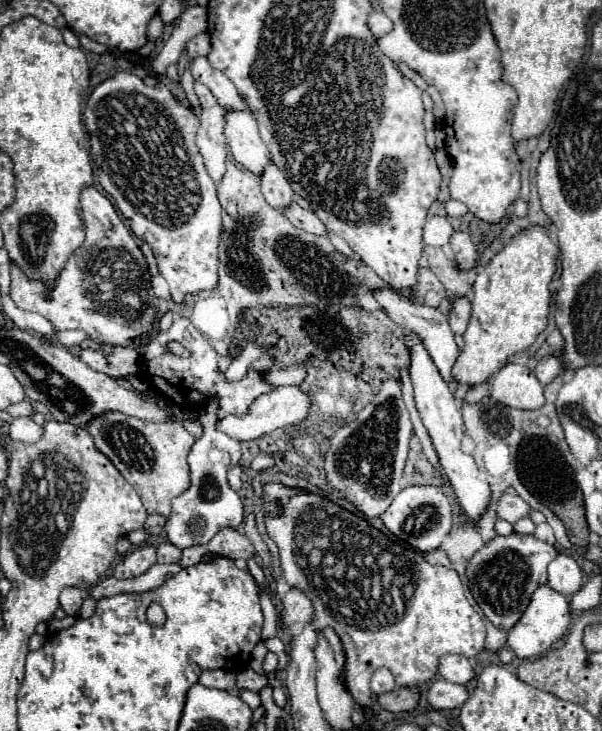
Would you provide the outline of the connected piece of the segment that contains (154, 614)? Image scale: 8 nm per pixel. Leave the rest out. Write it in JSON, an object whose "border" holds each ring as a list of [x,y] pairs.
{"border":[[[152,603],[146,611],[146,617],[148,617],[148,623],[154,625],[154,627],[162,627],[164,621],[166,621],[166,615],[164,615],[164,609],[158,605],[158,603]]]}

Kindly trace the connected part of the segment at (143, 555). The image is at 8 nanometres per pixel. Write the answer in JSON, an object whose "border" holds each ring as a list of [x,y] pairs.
{"border":[[[142,545],[130,553],[126,553],[118,565],[114,567],[116,579],[134,579],[146,573],[156,563],[156,549],[150,545]]]}

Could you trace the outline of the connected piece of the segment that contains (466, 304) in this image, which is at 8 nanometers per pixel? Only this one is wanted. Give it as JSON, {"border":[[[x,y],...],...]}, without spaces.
{"border":[[[466,297],[456,299],[456,305],[450,309],[450,327],[456,335],[464,335],[470,319],[470,301]]]}

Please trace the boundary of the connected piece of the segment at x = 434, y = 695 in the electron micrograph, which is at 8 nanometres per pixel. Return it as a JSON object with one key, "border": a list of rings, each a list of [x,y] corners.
{"border":[[[436,679],[428,689],[428,703],[434,709],[460,708],[466,699],[468,699],[468,693],[464,685],[448,683],[444,679]]]}

